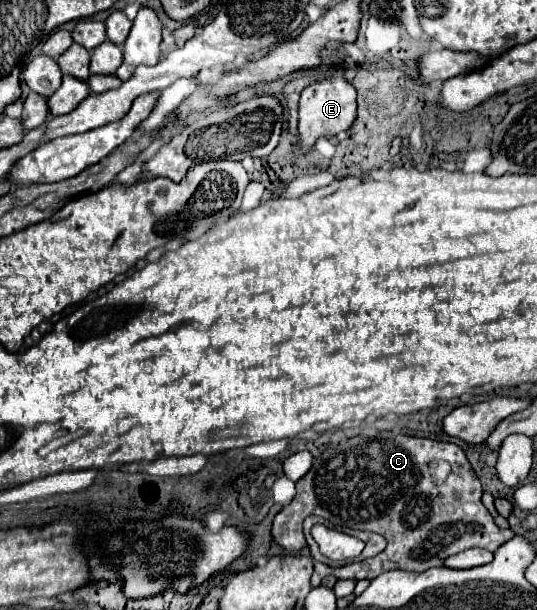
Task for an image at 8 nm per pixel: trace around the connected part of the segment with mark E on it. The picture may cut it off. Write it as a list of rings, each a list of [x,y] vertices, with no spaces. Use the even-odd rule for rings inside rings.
[[[335,63],[331,67],[331,75],[323,81],[311,83],[301,91],[299,99],[299,143],[301,151],[311,149],[317,137],[329,137],[337,135],[341,131],[347,131],[357,115],[357,91],[351,85],[351,81],[345,77],[345,67],[341,63]]]

